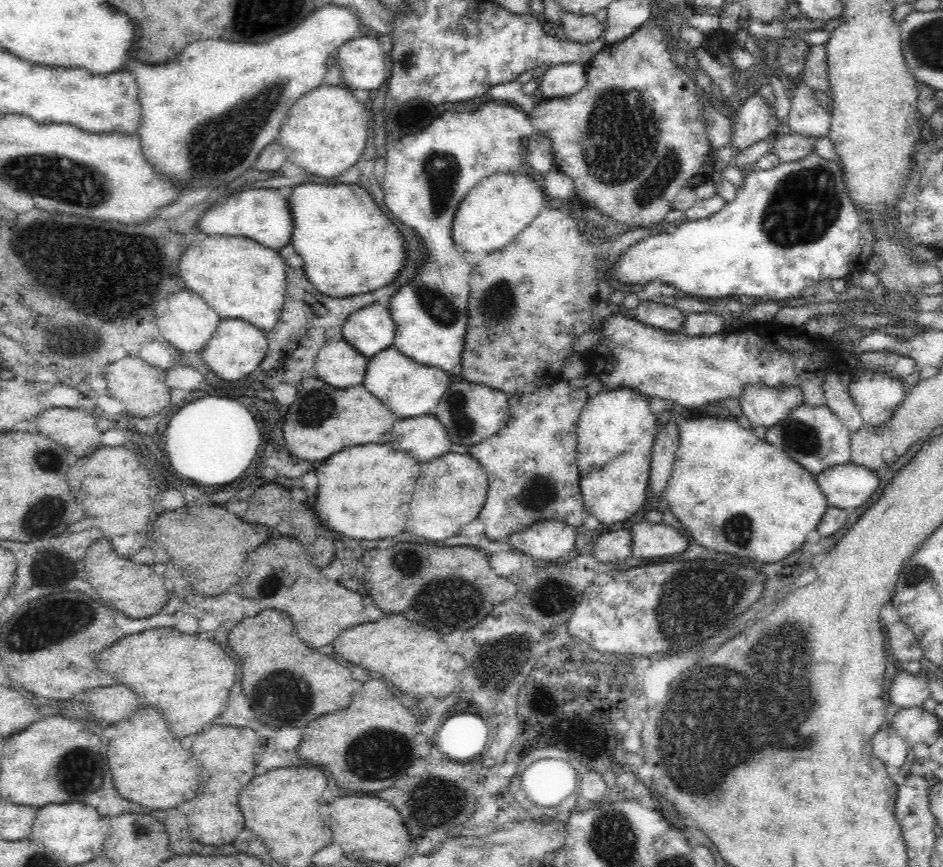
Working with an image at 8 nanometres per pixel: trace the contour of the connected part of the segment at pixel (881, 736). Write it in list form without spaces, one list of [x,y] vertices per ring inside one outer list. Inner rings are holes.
[[[884,724],[879,729],[871,740],[872,752],[885,764],[890,774],[896,774],[904,764],[909,748],[893,726]]]

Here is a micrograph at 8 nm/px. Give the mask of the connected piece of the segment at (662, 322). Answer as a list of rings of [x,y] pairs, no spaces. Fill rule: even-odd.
[[[642,301],[634,309],[635,317],[642,324],[656,327],[665,331],[676,331],[682,328],[685,320],[685,312],[678,307]]]

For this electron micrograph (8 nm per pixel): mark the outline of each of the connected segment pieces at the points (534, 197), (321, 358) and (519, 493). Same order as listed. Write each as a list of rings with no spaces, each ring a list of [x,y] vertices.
[[[524,170],[514,173],[497,172],[485,176],[473,186],[465,199],[461,200],[455,212],[451,226],[455,247],[459,248],[464,259],[474,266],[474,263],[478,263],[490,252],[514,241],[548,202],[541,181]]]
[[[343,338],[326,343],[315,358],[317,377],[334,388],[363,384],[369,357]]]
[[[562,379],[554,384],[537,388],[534,392],[509,396],[510,418],[508,418],[508,422],[502,425],[500,432],[496,432],[494,436],[490,436],[490,438],[488,438],[488,440],[484,440],[482,444],[474,444],[474,446],[470,446],[470,454],[472,454],[472,458],[476,458],[476,460],[484,466],[484,470],[486,470],[486,474],[488,474],[488,482],[490,482],[490,488],[488,488],[488,500],[486,500],[486,504],[484,504],[482,512],[478,514],[478,520],[482,520],[482,524],[486,526],[486,536],[488,536],[488,538],[496,538],[496,540],[498,540],[498,538],[504,538],[504,536],[507,538],[508,534],[522,530],[524,527],[531,525],[533,522],[541,520],[560,519],[562,522],[576,528],[582,526],[582,524],[590,520],[590,515],[586,513],[586,509],[584,508],[583,496],[579,483],[580,472],[577,465],[578,419],[581,410],[584,408],[590,395],[591,394],[587,392],[586,388],[573,388],[570,386],[568,381]]]

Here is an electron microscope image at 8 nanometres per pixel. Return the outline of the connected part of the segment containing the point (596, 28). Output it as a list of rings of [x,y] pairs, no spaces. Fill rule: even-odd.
[[[565,12],[565,16],[559,20],[564,27],[566,40],[586,44],[600,39],[606,29],[606,21],[598,21],[595,15],[574,14]]]

